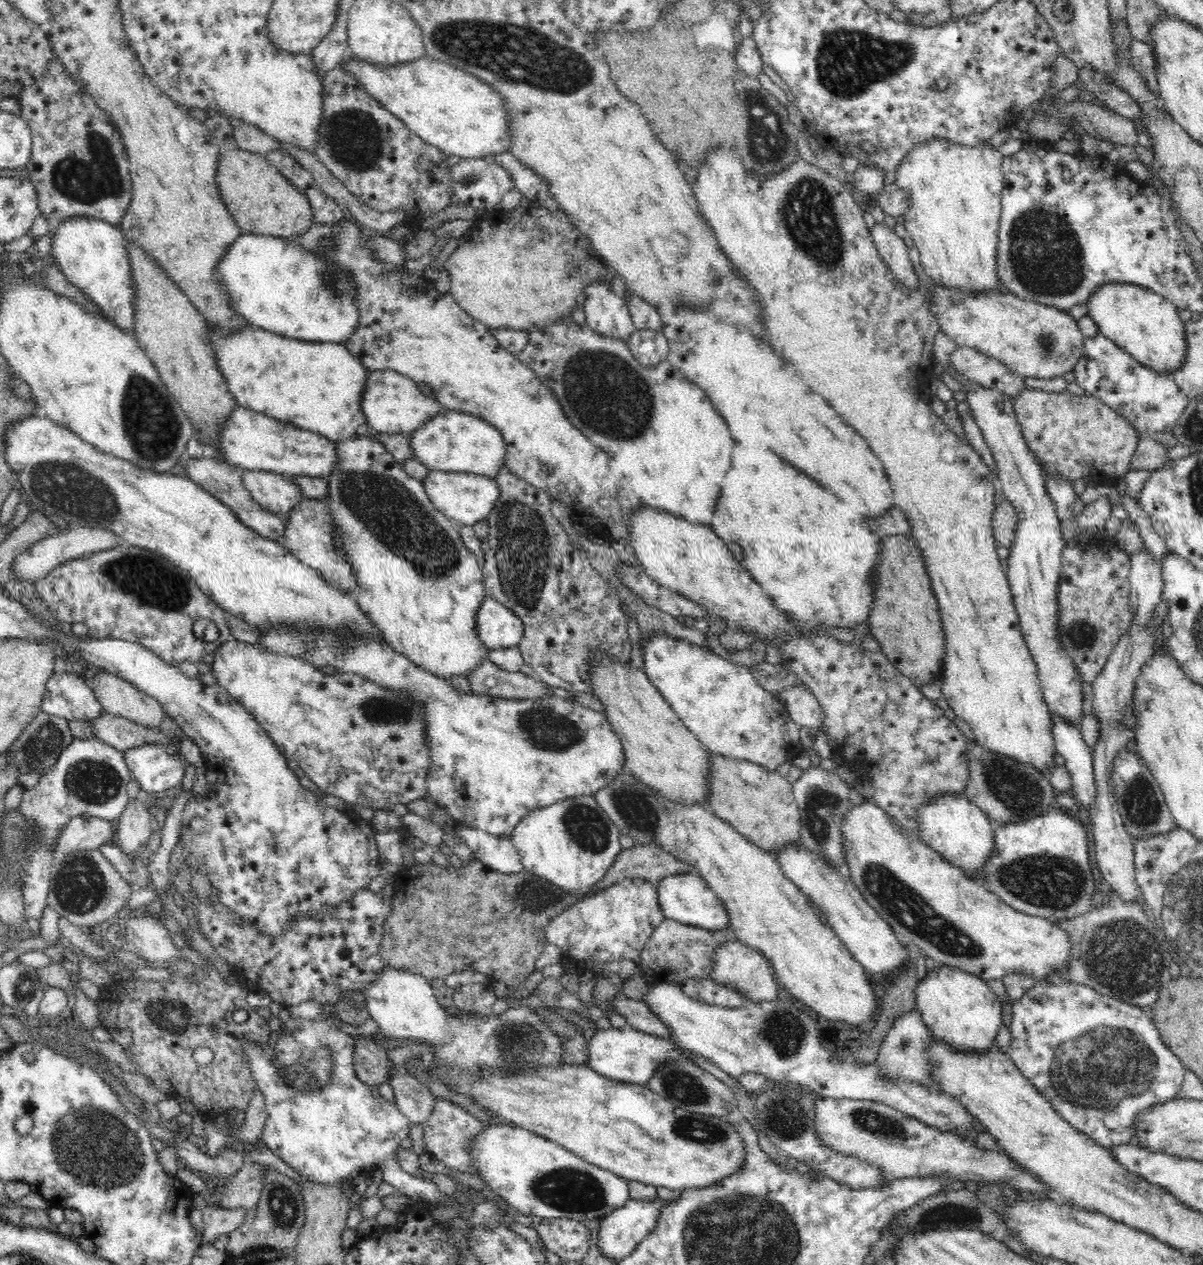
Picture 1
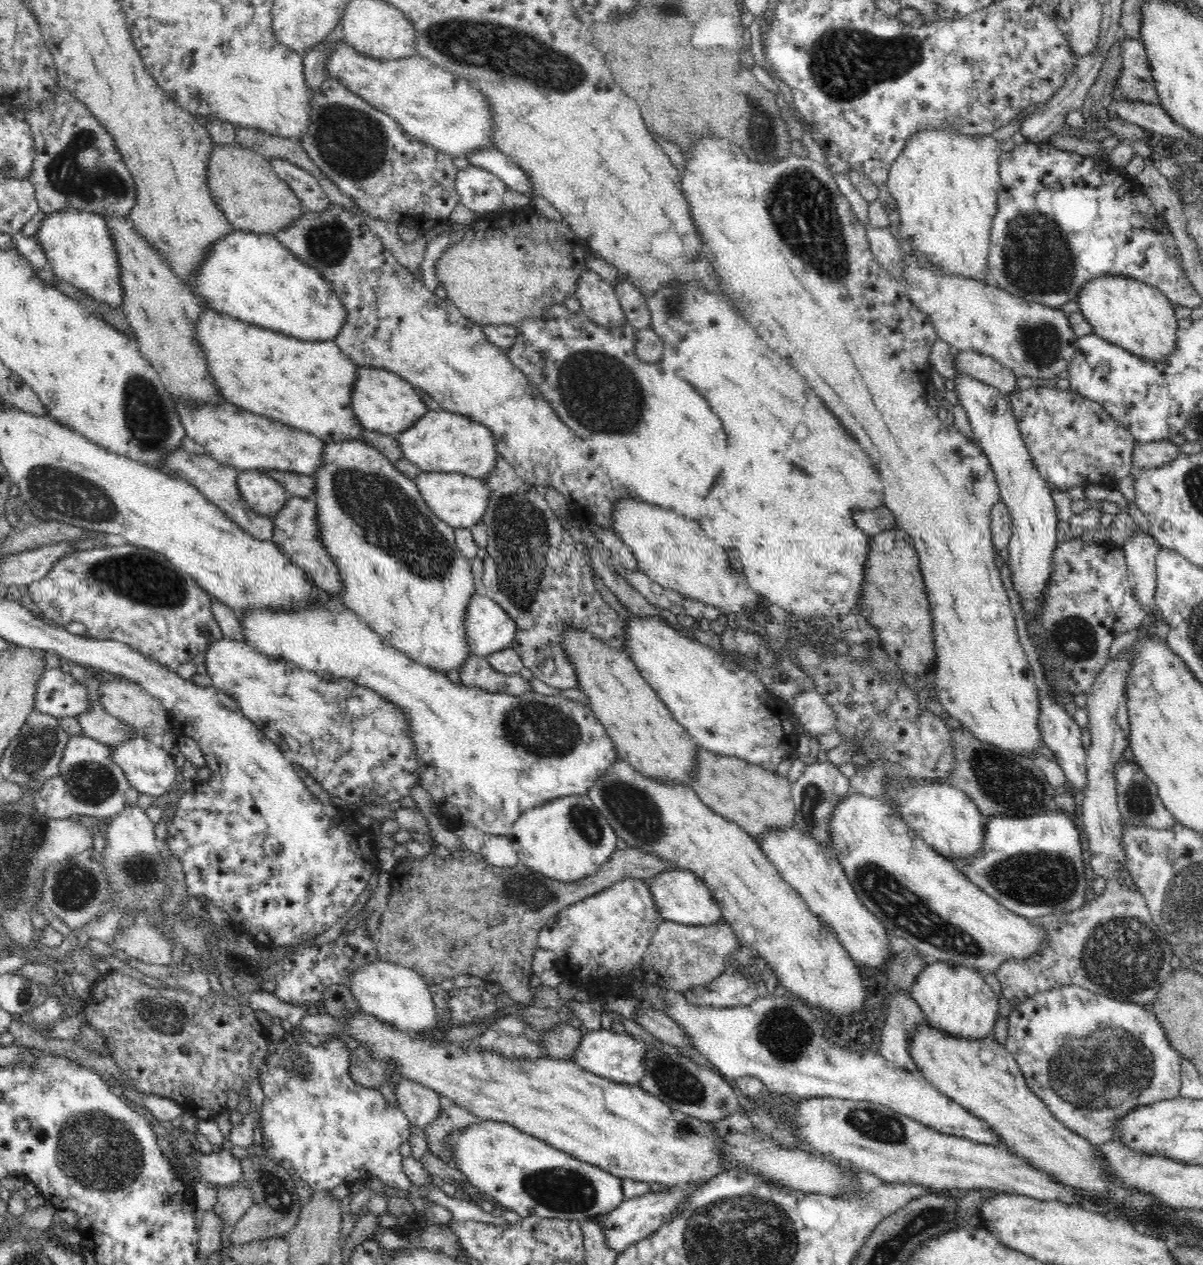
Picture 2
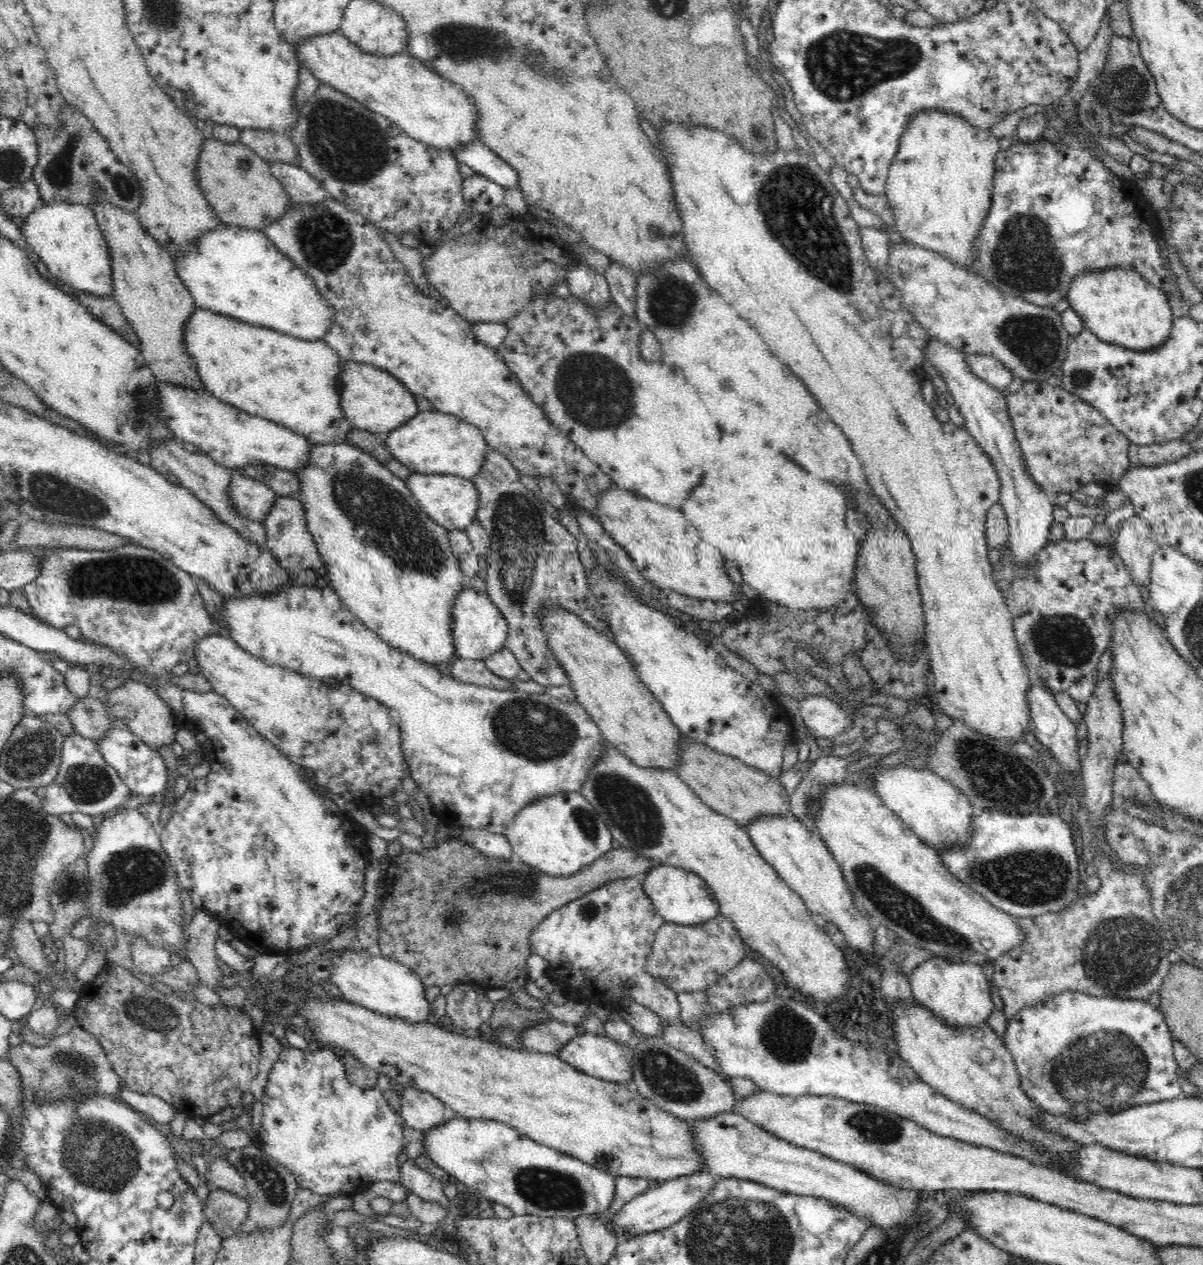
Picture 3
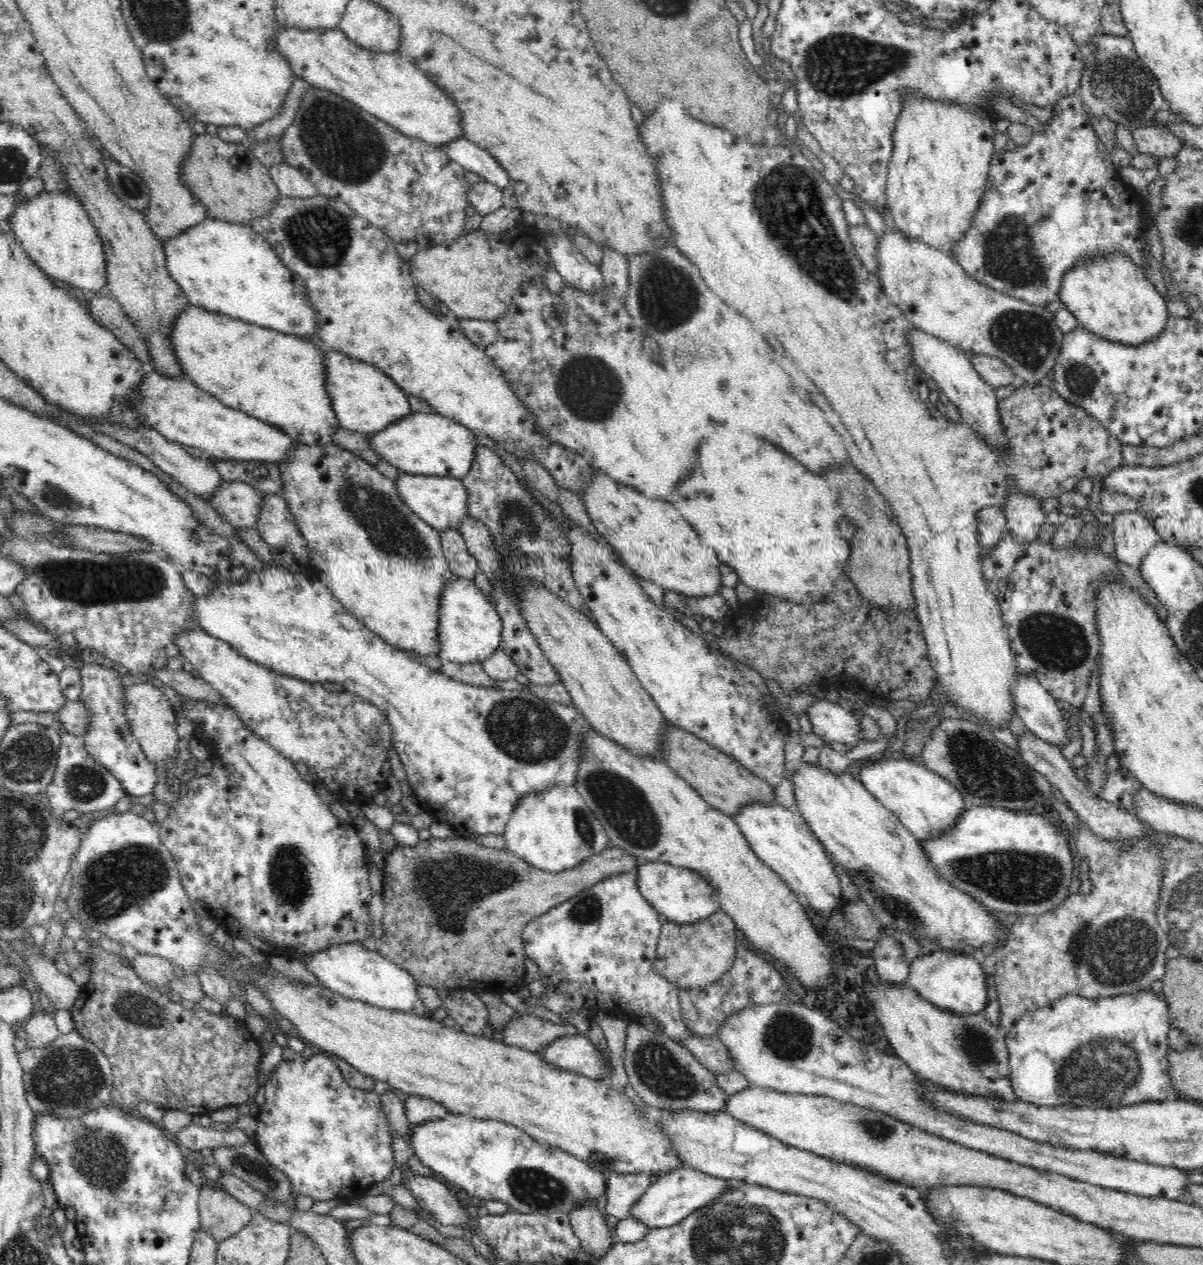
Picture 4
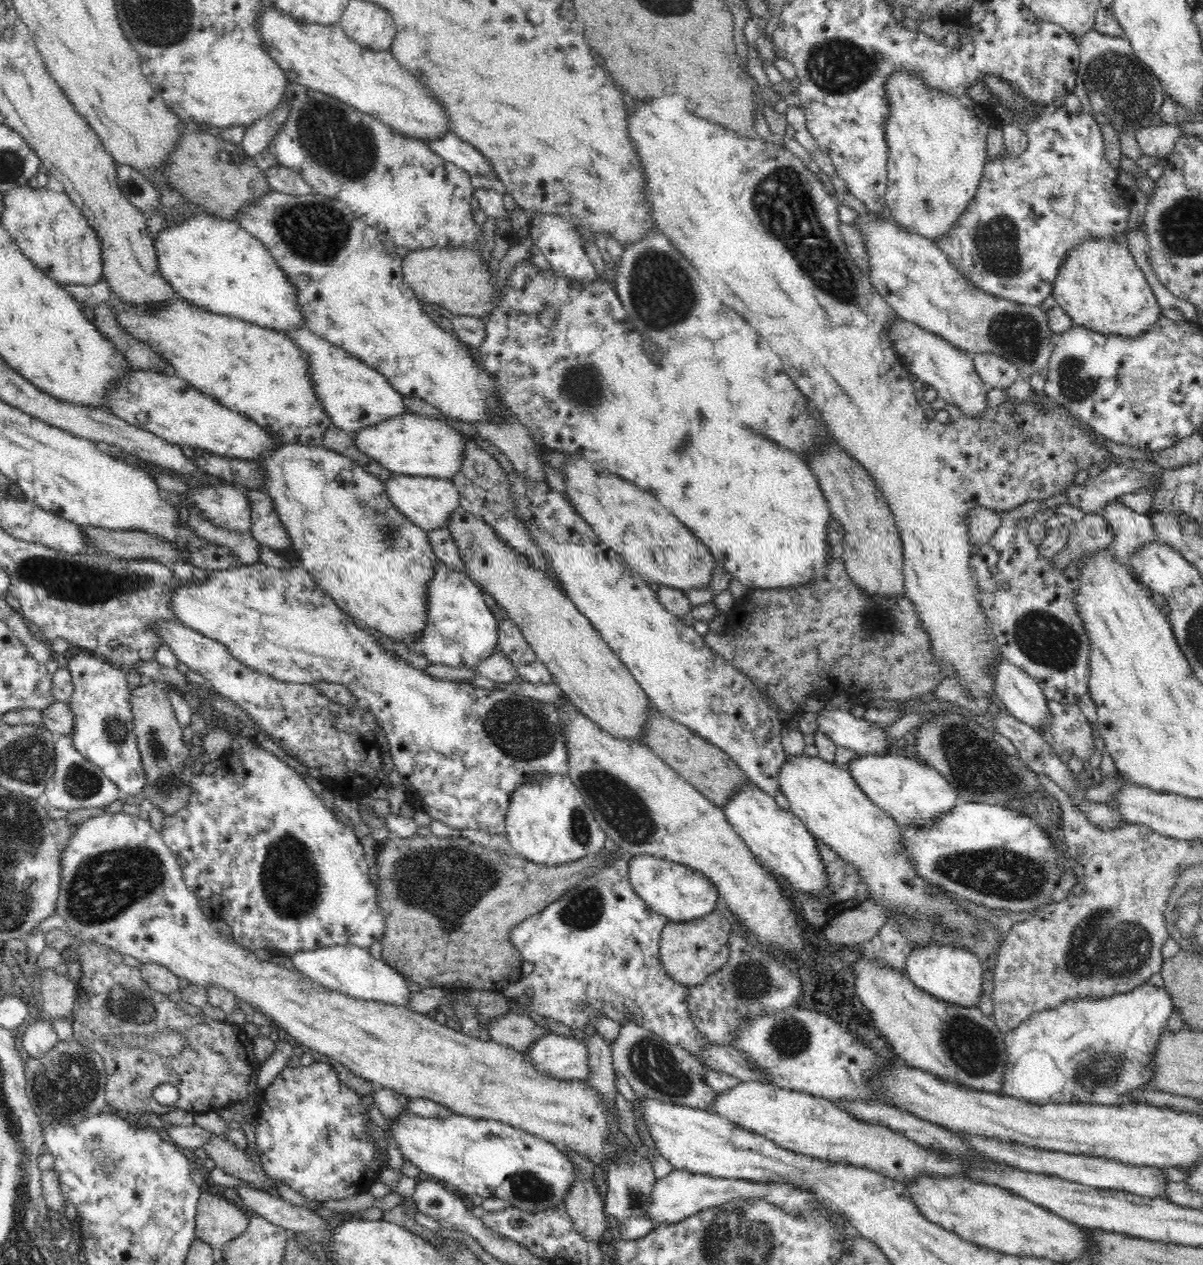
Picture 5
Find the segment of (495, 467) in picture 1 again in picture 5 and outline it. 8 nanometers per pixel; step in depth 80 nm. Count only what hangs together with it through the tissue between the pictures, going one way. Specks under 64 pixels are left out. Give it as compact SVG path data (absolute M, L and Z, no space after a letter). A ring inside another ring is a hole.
M411 411L397 414L353 432L353 444L370 460L379 462L392 475L411 475L433 479L451 479L462 470L462 453L468 436L456 431L442 419L417 415Z

